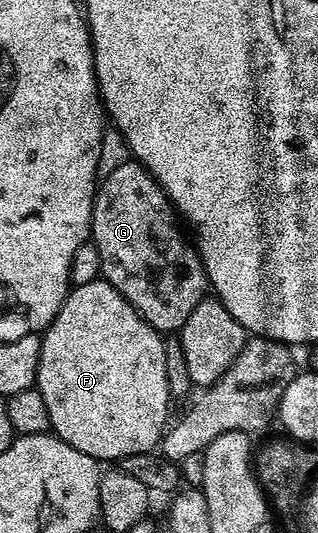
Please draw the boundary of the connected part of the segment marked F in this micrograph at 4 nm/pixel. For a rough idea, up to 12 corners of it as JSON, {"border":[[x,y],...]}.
{"border":[[103,278],[40,336],[51,431],[97,462],[169,423],[165,337]]}

